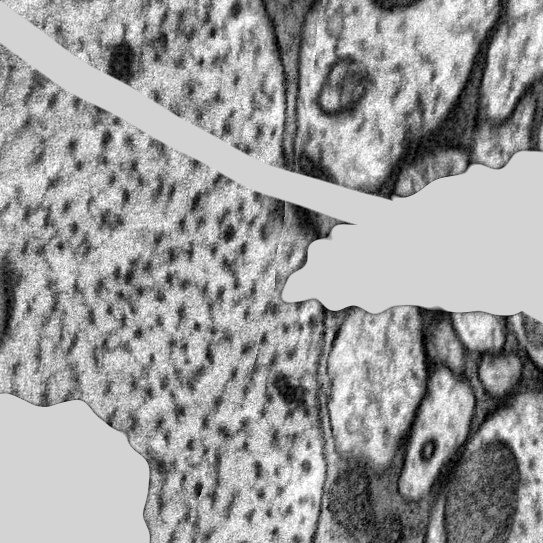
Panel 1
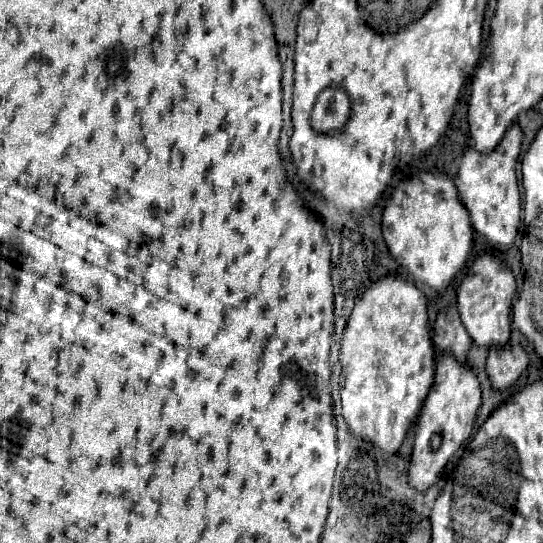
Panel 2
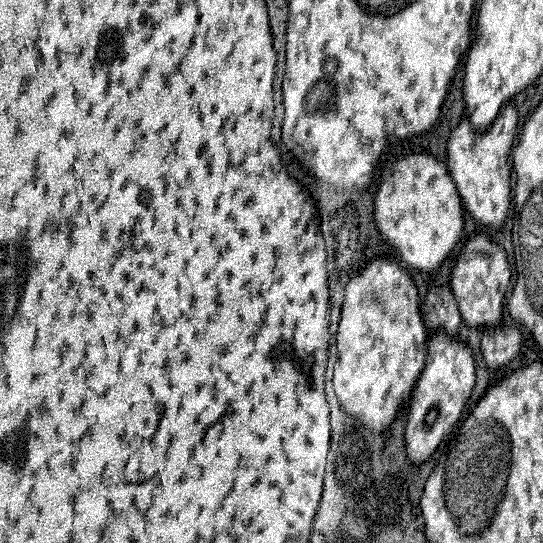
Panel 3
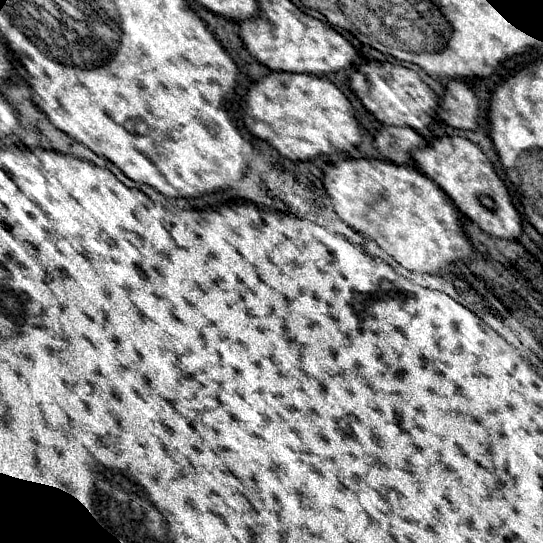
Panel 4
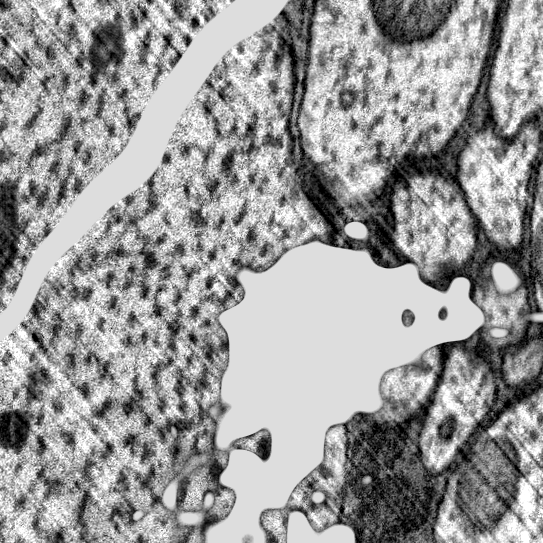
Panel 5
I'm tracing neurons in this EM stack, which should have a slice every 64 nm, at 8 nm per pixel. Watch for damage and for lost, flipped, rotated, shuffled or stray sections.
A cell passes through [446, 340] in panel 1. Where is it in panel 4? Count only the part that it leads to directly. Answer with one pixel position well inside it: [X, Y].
[397, 144]

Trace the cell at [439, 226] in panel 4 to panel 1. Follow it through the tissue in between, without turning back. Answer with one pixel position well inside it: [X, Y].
[378, 362]

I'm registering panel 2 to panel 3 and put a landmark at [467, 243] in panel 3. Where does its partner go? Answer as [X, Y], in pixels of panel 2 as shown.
[473, 258]

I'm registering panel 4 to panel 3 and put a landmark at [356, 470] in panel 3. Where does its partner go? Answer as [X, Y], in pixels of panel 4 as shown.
[502, 296]

